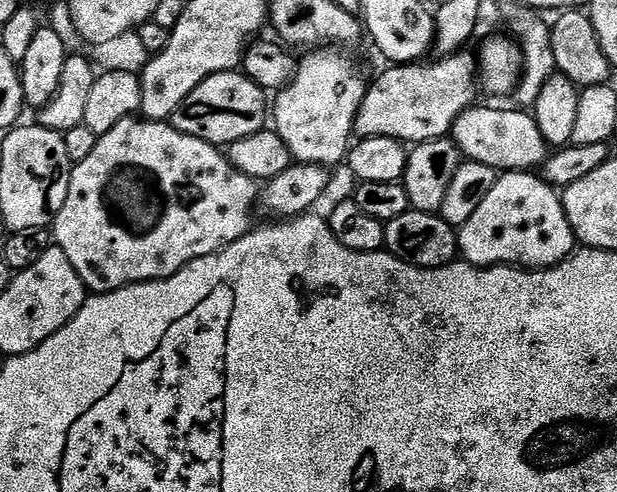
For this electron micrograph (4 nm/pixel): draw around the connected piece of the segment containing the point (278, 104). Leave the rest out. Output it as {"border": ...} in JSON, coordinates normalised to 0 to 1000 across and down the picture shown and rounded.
{"border":[[[524,93],[494,108],[491,122],[481,124],[476,161],[455,181],[441,203],[441,260],[467,297],[472,319],[485,333],[520,333],[536,337],[562,323],[564,303],[574,276],[574,242],[583,207],[590,199],[596,171],[587,165],[580,138],[559,114],[559,104]]]}

